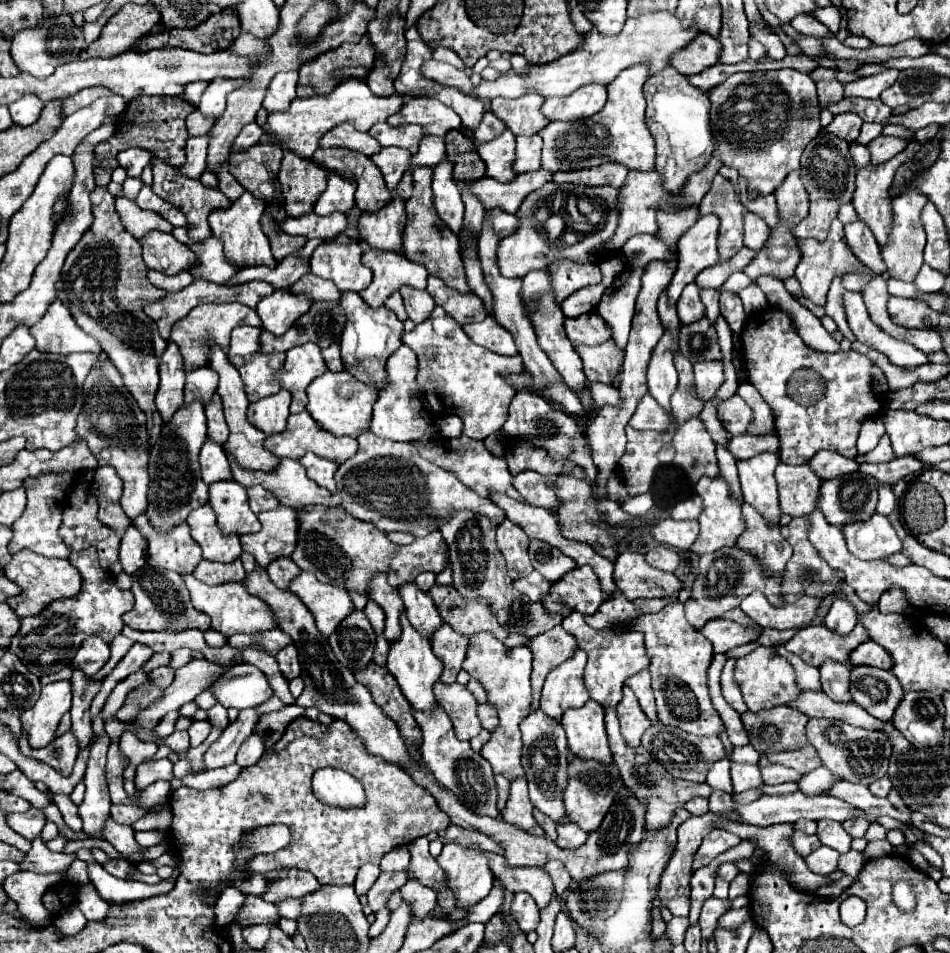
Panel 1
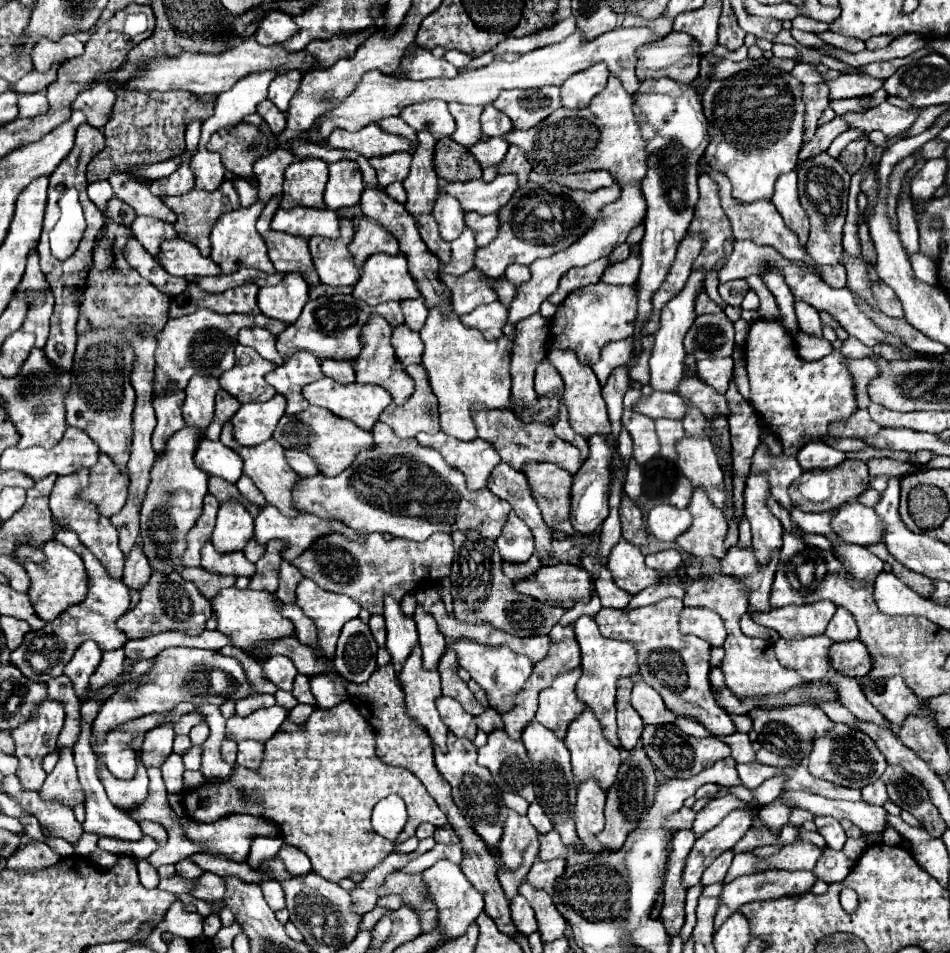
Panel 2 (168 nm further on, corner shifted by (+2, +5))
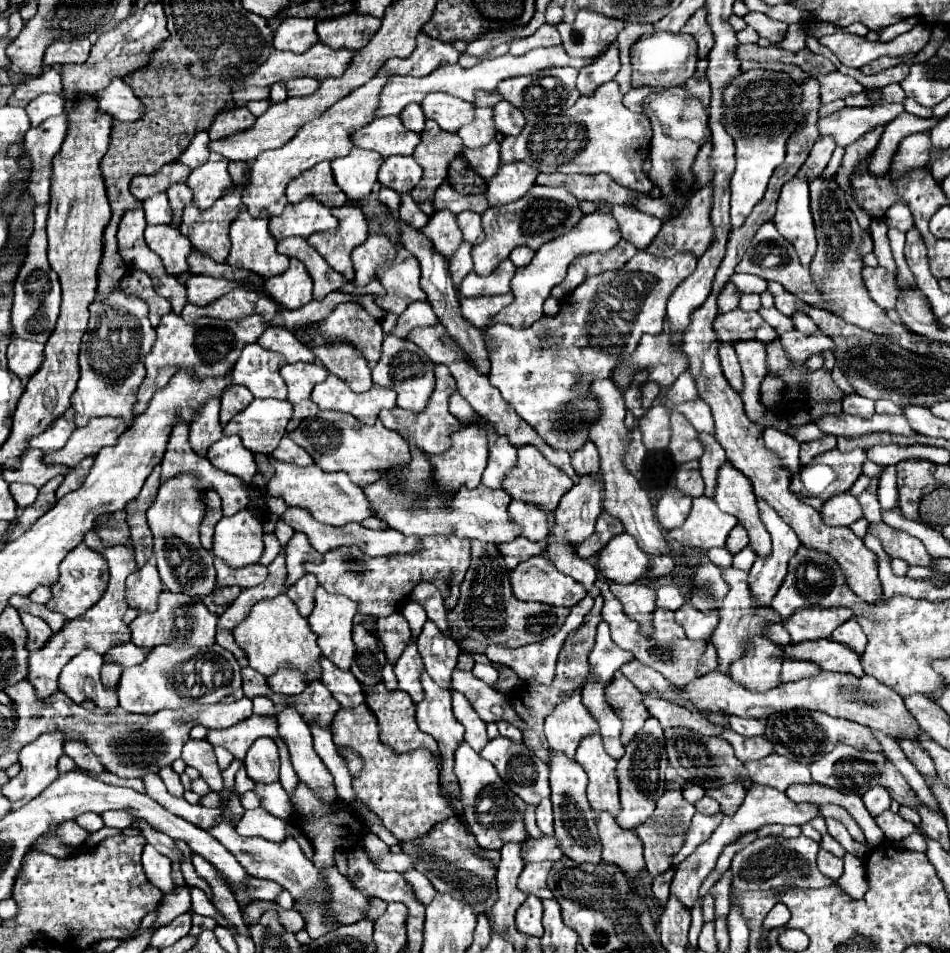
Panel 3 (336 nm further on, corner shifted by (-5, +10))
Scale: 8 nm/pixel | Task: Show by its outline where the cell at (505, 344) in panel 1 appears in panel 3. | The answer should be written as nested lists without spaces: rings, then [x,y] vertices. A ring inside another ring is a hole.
[[[513,293],[493,297],[461,297],[461,315],[475,327],[483,329],[491,317],[513,301]]]

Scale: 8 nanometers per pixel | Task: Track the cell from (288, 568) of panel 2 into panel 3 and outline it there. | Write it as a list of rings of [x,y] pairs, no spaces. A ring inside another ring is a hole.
[[[307,573],[303,579],[299,579],[293,587],[289,587],[287,597],[297,605],[299,613],[303,617],[309,617],[315,605],[315,587],[317,587],[317,579],[315,575]]]

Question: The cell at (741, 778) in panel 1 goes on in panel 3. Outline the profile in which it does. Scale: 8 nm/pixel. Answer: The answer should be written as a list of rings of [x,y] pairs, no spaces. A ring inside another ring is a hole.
[[[777,753],[767,755],[767,759],[747,761],[745,767],[753,783],[769,785],[769,787],[775,787],[777,791],[785,791],[793,783],[811,783],[807,765],[795,763]]]

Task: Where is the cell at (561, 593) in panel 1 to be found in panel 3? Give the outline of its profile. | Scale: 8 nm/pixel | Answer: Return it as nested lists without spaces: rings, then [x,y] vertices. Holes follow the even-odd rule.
[[[531,557],[519,563],[511,575],[511,589],[519,601],[539,601],[557,607],[573,607],[587,591],[575,579],[559,573],[547,557]]]

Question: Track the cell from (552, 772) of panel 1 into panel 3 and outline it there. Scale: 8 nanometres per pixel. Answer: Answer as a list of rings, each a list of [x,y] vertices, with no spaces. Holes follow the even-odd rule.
[[[551,751],[551,801],[555,813],[555,837],[559,841],[559,849],[565,857],[575,859],[575,863],[601,863],[601,843],[595,825],[595,813],[591,811],[585,795],[587,775],[577,761],[567,759]]]

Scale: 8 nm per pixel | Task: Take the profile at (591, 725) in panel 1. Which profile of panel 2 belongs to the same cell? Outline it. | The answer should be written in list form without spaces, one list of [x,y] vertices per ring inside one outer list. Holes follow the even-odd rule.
[[[584,708],[570,722],[568,732],[566,732],[566,738],[564,738],[564,744],[566,744],[566,748],[572,754],[572,770],[574,770],[574,776],[576,776],[578,782],[584,780],[584,778],[588,778],[588,776],[596,776],[596,780],[600,780],[600,786],[604,790],[608,790],[614,784],[616,774],[618,774],[618,768],[622,764],[620,750],[606,740],[604,730],[600,726],[600,720],[596,718],[596,714],[590,708]]]

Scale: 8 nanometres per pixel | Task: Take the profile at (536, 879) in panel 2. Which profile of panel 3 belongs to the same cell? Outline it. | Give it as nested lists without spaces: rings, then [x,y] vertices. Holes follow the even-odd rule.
[[[529,863],[523,869],[523,875],[519,875],[517,887],[527,893],[527,895],[535,895],[539,899],[553,899],[551,891],[547,889],[547,873],[551,871],[553,863]]]

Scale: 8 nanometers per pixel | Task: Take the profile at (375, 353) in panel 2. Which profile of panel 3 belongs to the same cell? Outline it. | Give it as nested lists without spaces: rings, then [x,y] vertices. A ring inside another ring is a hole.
[[[387,335],[383,341],[381,359],[373,369],[373,383],[393,389],[397,393],[397,407],[421,413],[427,407],[427,401],[435,389],[433,371],[435,371],[435,363],[415,343]]]

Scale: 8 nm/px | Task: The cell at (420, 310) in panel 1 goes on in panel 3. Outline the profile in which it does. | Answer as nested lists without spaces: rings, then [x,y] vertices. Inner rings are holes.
[[[415,301],[407,307],[407,311],[403,315],[399,315],[397,325],[391,329],[391,335],[399,337],[399,339],[407,339],[409,331],[413,331],[417,327],[433,327],[437,323],[439,323],[439,319],[433,313],[431,305],[423,303],[423,301]]]

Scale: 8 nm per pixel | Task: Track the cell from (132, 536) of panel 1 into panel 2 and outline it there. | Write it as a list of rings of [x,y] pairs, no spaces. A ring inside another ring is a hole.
[[[136,544],[136,546],[130,550],[130,554],[126,556],[122,582],[124,582],[128,588],[140,590],[140,588],[148,582],[150,572],[152,572],[152,570],[150,570],[150,564],[148,564],[148,558],[146,558],[142,546]]]

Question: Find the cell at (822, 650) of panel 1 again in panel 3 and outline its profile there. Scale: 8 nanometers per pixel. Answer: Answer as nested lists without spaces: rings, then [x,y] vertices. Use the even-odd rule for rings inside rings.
[[[783,659],[783,669],[781,669],[781,683],[793,683],[801,679],[809,679],[819,675],[821,669],[815,663],[807,661],[793,661],[793,659]]]

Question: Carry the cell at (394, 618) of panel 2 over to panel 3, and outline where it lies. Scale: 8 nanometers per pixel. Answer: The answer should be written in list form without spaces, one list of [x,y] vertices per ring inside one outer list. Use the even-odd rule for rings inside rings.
[[[409,643],[407,649],[401,653],[399,661],[395,663],[395,675],[399,679],[399,689],[409,693],[415,703],[423,699],[423,687],[421,687],[421,671],[423,671],[423,659],[417,651],[415,643]]]

